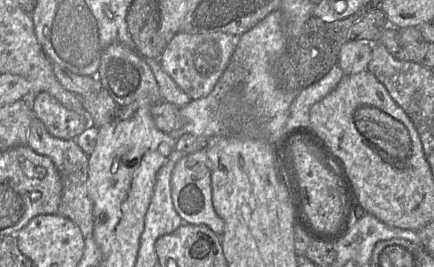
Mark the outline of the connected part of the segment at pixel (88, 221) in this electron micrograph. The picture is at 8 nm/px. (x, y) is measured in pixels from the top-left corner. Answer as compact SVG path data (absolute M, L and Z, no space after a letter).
M35 115L31 120L27 145L37 154L49 157L59 172L62 181L62 195L58 214L74 222L84 238L92 237L94 215L93 204L88 194L88 155L82 151L75 140L63 140L52 136Z

